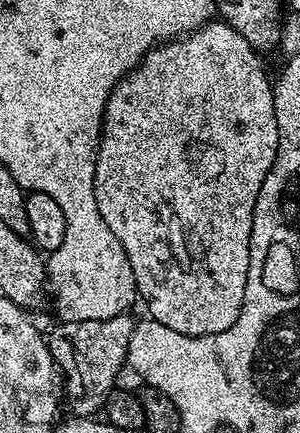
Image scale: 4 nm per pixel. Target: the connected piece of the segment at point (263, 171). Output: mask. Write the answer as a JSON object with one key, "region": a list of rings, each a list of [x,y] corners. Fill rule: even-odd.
{"region":[[[209,21],[197,31],[159,47],[153,47],[128,74],[114,85],[104,106],[104,117],[108,121],[108,135],[100,133],[100,149],[96,153],[96,176],[94,177],[94,197],[98,213],[125,250],[134,269],[136,294],[148,306],[147,314],[166,329],[183,335],[213,335],[222,333],[238,321],[246,297],[246,281],[250,273],[252,247],[252,221],[256,216],[256,202],[264,190],[264,183],[272,174],[272,166],[279,154],[280,130],[274,113],[274,83],[264,72],[264,63],[256,48],[242,37],[228,23]]]}

